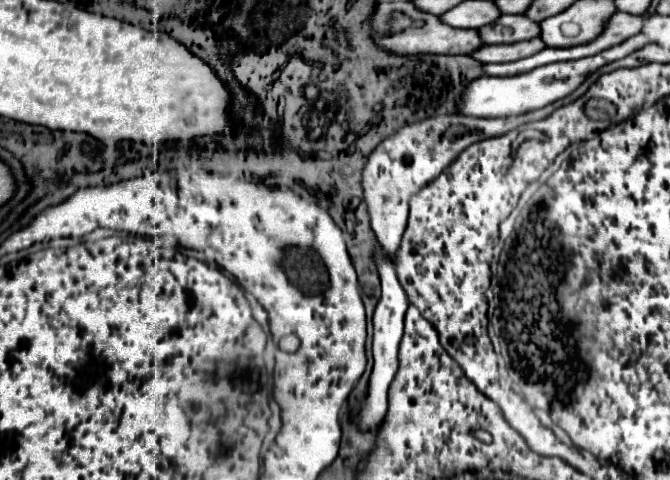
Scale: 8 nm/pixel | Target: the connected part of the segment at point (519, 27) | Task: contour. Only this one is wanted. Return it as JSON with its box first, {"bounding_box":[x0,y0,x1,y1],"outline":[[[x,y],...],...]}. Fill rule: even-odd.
{"bounding_box":[478,16,540,44],"outline":[[[500,16],[494,24],[478,28],[482,44],[512,44],[520,40],[532,40],[540,34],[538,22],[520,16]]]}

